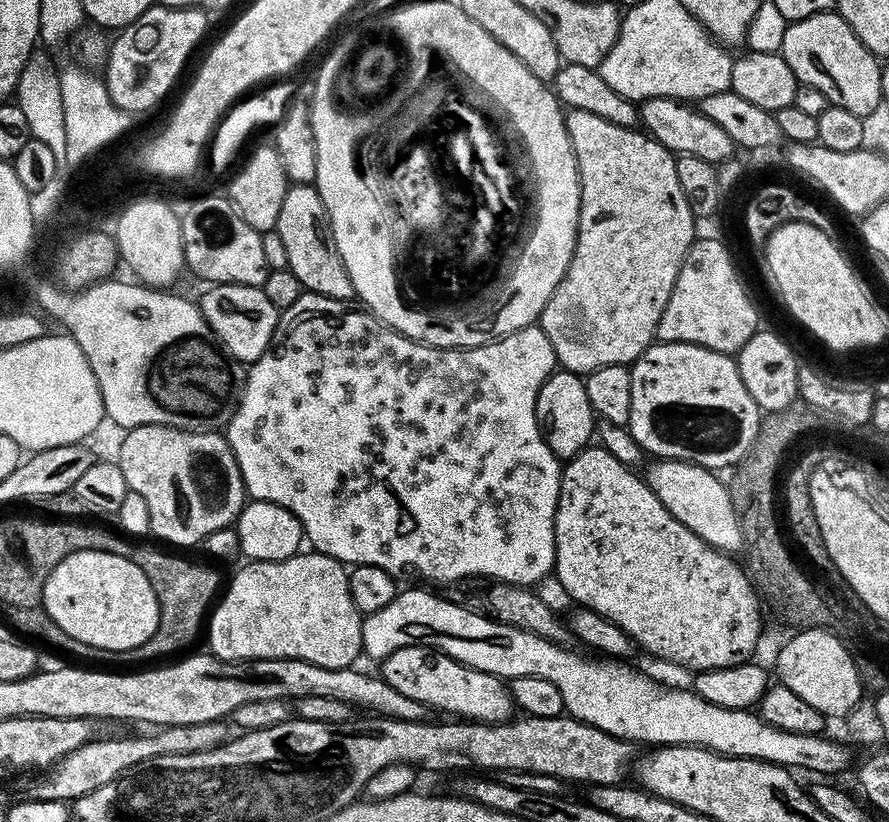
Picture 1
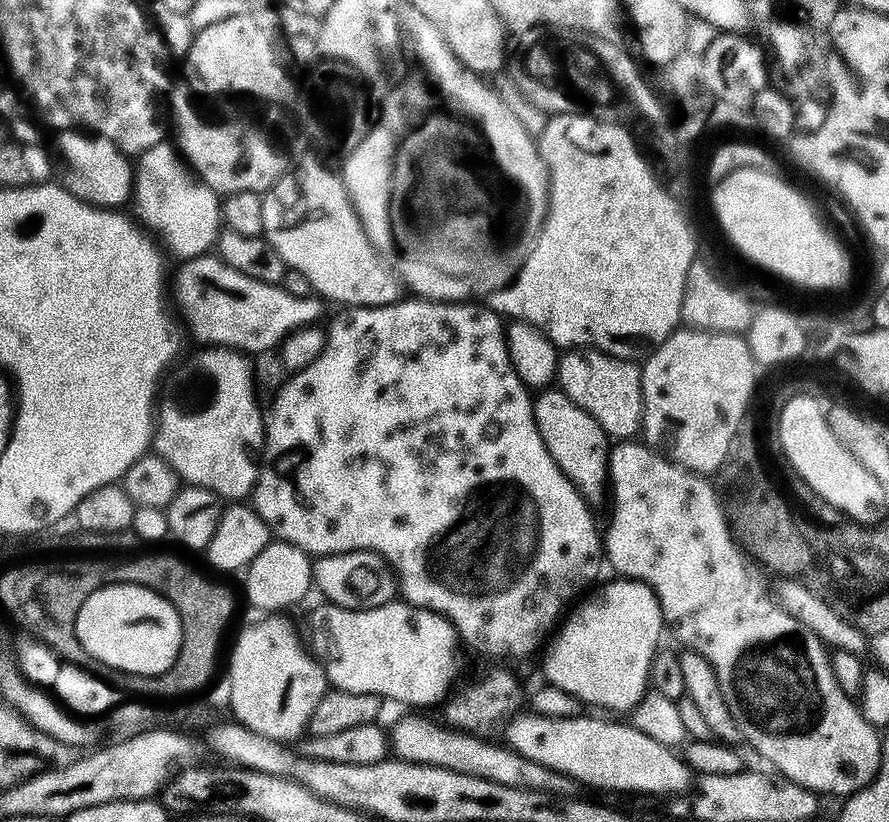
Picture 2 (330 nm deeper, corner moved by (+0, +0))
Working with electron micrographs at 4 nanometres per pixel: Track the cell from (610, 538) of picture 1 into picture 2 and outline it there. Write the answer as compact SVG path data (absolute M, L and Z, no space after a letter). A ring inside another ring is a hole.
M549 386L532 401L532 414L538 426L538 434L542 434L542 442L546 450L550 450L550 458L566 474L570 483L580 491L580 495L589 505L605 503L608 486L608 453L610 437L608 433L572 401L559 387ZM540 396L540 397L539 397ZM609 443L609 444L608 444Z

